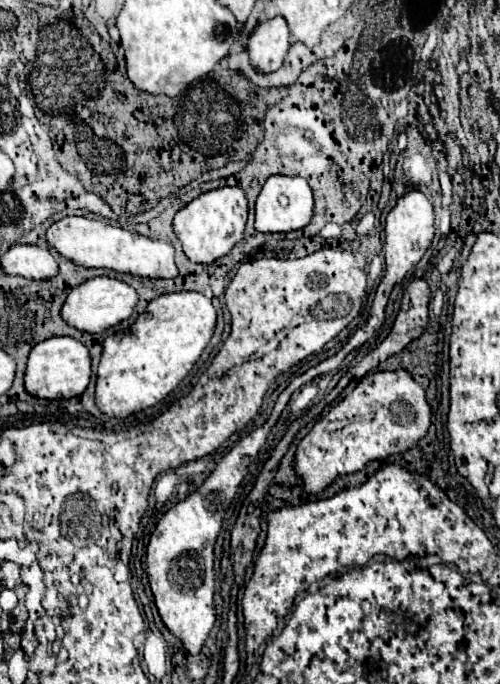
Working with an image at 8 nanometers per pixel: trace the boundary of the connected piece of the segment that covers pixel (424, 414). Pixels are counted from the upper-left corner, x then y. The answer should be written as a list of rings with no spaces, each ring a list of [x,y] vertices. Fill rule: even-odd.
[[[406,370],[394,372],[372,372],[360,380],[360,384],[340,400],[324,418],[320,418],[314,428],[302,438],[294,456],[294,472],[304,482],[308,494],[320,494],[326,490],[338,476],[354,474],[362,470],[372,460],[384,460],[396,452],[410,450],[420,438],[426,436],[430,428],[430,406],[426,402],[424,388],[414,382]]]

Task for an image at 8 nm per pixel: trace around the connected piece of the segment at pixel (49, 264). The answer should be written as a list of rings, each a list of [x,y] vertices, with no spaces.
[[[14,244],[2,258],[2,270],[30,280],[50,280],[58,274],[58,262],[48,248]]]

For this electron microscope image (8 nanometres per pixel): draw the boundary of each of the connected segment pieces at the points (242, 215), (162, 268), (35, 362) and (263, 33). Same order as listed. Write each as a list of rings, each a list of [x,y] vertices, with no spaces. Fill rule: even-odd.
[[[224,186],[204,192],[190,204],[180,208],[178,214],[174,216],[174,232],[182,242],[184,254],[192,262],[210,264],[220,256],[228,254],[234,248],[234,244],[242,240],[246,218],[248,218],[248,200],[244,190],[238,186]]]
[[[70,216],[54,222],[48,232],[48,242],[74,264],[86,268],[110,268],[116,272],[128,272],[142,278],[176,278],[178,270],[174,264],[174,246],[152,240],[138,232],[130,232],[120,226],[110,226],[98,220],[88,220],[82,216]]]
[[[60,336],[38,342],[32,348],[32,354],[28,356],[24,384],[26,384],[26,392],[36,398],[46,398],[46,400],[74,398],[86,390],[90,382],[90,374],[92,374],[92,358],[88,348],[74,338]]]
[[[276,16],[260,22],[254,34],[248,38],[248,54],[252,68],[256,68],[260,74],[276,72],[282,66],[290,46],[292,38],[284,18]]]

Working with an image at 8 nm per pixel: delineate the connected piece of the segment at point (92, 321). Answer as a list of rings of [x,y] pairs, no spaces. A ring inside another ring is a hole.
[[[98,276],[98,278],[82,282],[68,294],[68,298],[60,310],[60,316],[68,326],[72,326],[76,330],[100,334],[100,332],[120,324],[122,320],[128,320],[132,316],[136,304],[138,304],[138,292],[128,282],[122,282],[118,278]]]

